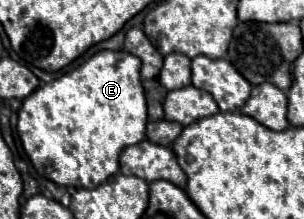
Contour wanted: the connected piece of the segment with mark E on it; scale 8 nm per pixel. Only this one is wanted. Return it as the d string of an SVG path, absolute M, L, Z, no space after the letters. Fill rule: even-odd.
M102 50L90 60L74 68L72 72L36 88L28 98L24 98L18 112L18 134L22 146L36 168L38 174L46 176L58 186L74 188L96 188L112 174L118 172L118 156L126 146L138 144L146 138L146 92L140 78L140 60L130 52Z

